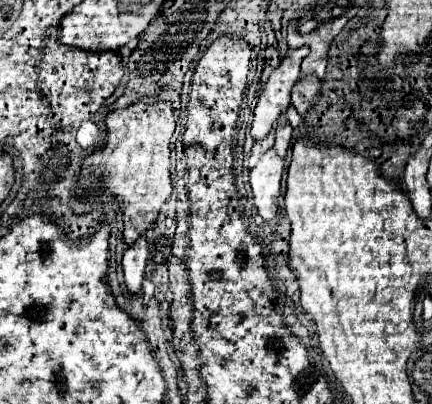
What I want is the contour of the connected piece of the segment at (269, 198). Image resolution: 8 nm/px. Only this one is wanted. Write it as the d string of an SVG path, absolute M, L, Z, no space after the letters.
M270 149L258 161L258 167L250 171L250 185L262 219L272 219L278 211L282 171L284 171L284 159L280 159L274 149Z

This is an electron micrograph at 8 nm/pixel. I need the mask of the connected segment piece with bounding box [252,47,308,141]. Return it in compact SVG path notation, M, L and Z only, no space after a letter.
M300 47L296 51L290 51L280 65L270 73L264 91L258 97L258 105L254 109L254 123L252 123L252 137L256 141L264 139L280 113L286 113L290 105L290 89L300 77L300 63L308 55L308 47Z

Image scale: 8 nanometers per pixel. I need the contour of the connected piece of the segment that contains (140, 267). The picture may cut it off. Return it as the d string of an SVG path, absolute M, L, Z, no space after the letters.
M140 237L132 247L128 247L124 251L122 271L124 271L124 283L126 283L130 295L140 293L140 289L142 289L146 259L148 259L148 243L144 237Z

